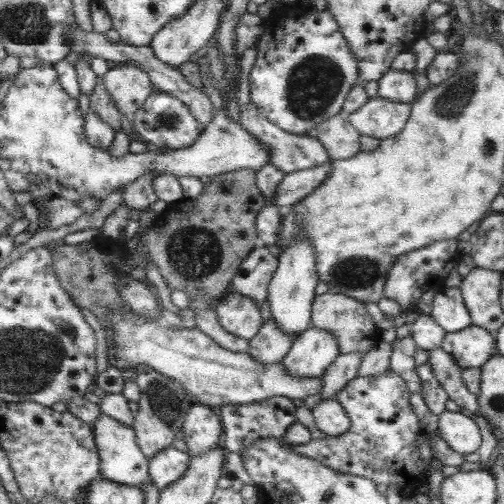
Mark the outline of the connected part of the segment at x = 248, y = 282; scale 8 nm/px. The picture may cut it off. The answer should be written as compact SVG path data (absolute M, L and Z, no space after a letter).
M255 247L239 266L232 291L254 299L261 307L266 302L269 284L277 266L278 256L270 248Z

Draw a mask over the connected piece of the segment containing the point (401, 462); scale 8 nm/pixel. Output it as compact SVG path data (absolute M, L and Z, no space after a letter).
M391 369L376 376L356 376L335 397L336 402L344 407L348 418L350 418L350 429L346 433L335 437L327 436L323 441L301 445L292 445L287 441L284 443L288 443L288 447L292 447L295 452L323 463L331 470L369 478L372 482L385 484L387 487L394 486L394 488L398 488L398 492L404 498L409 498L419 486L427 483L428 478L425 473L426 467L429 466L420 458L418 436L424 432L420 429L420 418L414 413L410 405L410 395L404 378Z

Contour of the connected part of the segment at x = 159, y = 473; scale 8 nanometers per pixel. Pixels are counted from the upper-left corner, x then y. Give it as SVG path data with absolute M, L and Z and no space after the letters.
M174 446L150 460L153 481L158 488L164 490L188 474L191 470L192 455Z

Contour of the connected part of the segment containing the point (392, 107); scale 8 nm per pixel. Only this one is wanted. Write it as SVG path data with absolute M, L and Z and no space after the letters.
M380 96L369 98L358 110L345 114L361 135L377 139L396 136L408 121L411 103L394 102Z

